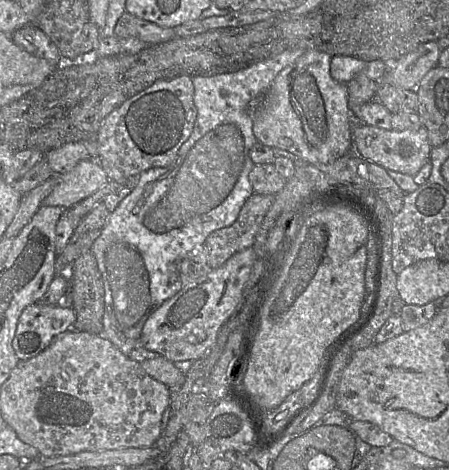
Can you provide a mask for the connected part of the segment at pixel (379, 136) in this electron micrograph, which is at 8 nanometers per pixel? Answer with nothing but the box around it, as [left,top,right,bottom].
[352,124,432,176]

